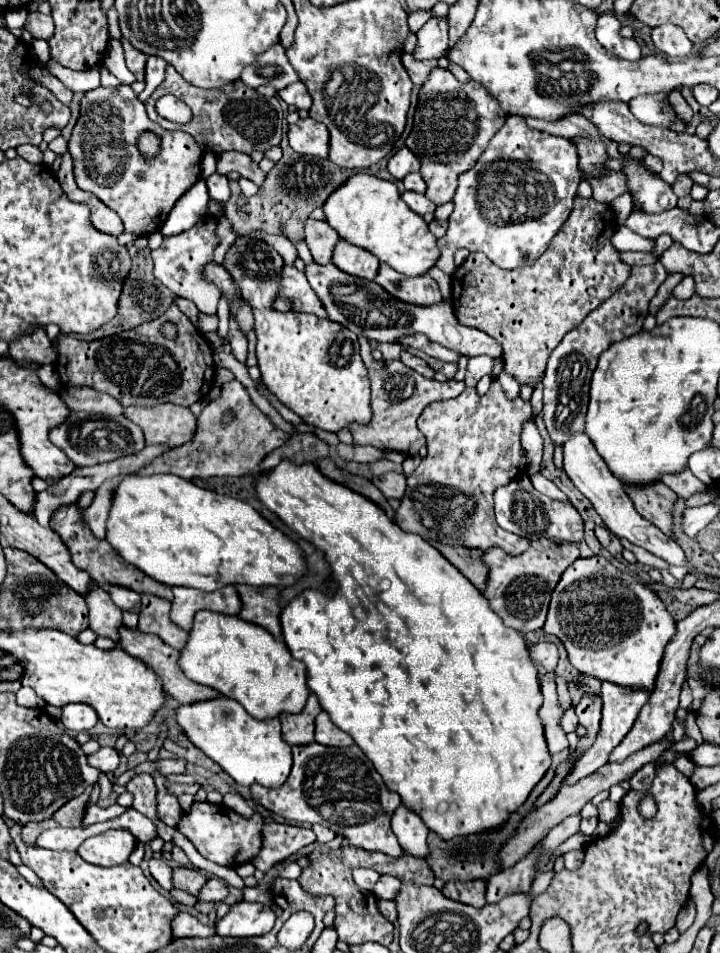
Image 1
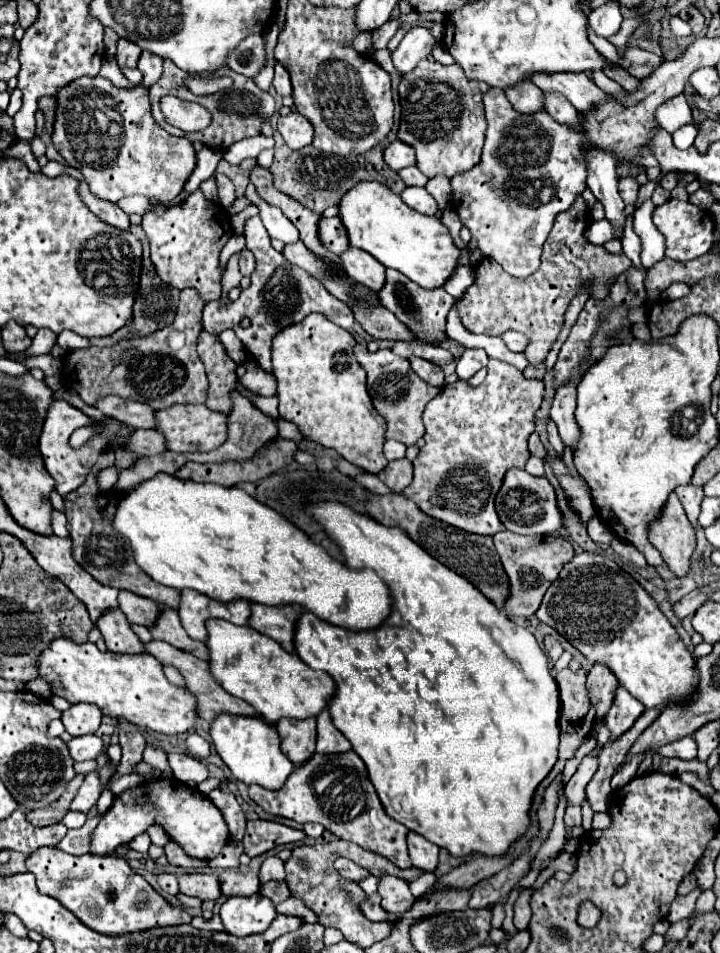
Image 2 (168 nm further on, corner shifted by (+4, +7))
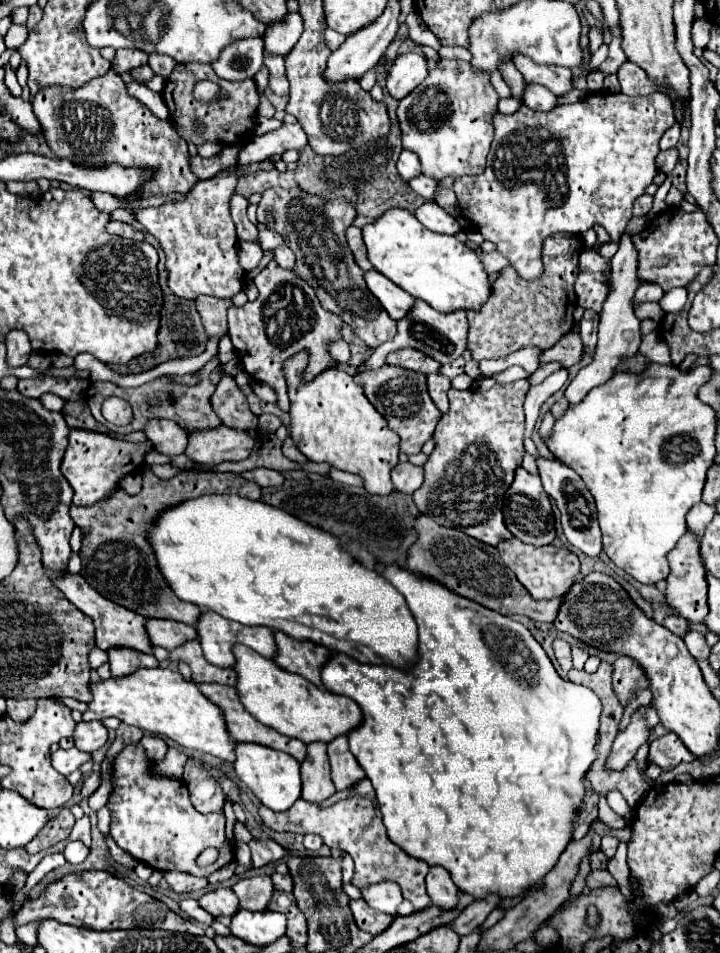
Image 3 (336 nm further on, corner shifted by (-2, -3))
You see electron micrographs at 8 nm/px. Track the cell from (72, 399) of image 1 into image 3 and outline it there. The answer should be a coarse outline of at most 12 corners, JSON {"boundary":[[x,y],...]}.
{"boundary":[[148,420],[142,432],[166,456],[182,454],[186,430],[170,420]]}

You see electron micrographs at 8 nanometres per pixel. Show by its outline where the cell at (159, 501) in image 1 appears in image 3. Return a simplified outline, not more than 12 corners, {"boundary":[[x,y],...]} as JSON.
{"boundary":[[238,494],[148,524],[184,602],[360,662],[414,662],[404,596]]}

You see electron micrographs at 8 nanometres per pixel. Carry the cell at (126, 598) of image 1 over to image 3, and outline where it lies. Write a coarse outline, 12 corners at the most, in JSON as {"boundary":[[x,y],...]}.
{"boundary":[[146,618],[154,646],[174,650],[196,638],[194,626]]}

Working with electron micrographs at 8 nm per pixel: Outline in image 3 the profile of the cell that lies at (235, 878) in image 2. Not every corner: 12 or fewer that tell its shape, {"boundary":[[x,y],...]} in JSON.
{"boundary":[[248,876],[232,886],[240,908],[266,910],[270,876]]}

